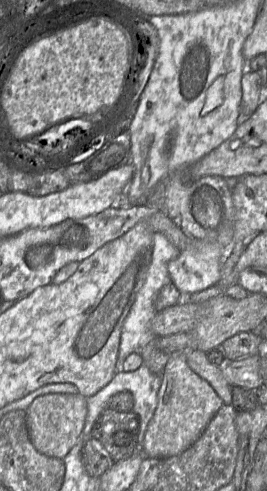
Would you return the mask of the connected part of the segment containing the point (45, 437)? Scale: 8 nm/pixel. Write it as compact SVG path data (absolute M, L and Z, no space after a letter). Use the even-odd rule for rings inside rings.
M45 394L36 397L25 411L30 441L40 454L62 460L79 441L87 414L86 398L79 394Z

